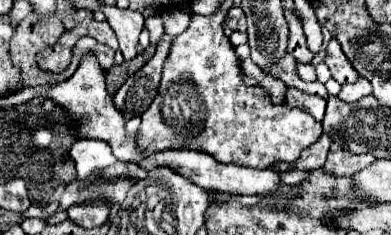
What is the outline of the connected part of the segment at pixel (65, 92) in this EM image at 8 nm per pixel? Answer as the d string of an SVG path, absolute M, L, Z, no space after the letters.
M85 53L85 57L81 59L77 71L63 83L55 85L53 89L49 89L43 97L37 97L33 99L33 103L41 103L45 99L53 99L55 103L63 105L71 117L77 121L77 133L79 137L85 137L85 139L101 139L105 143L111 145L113 149L113 155L119 159L119 161L135 161L139 163L145 171L151 169L151 157L139 157L135 153L135 141L137 141L137 135L127 135L125 133L125 119L123 115L115 109L113 105L113 97L107 93L105 89L105 75L103 75L103 69L95 57L95 53Z

